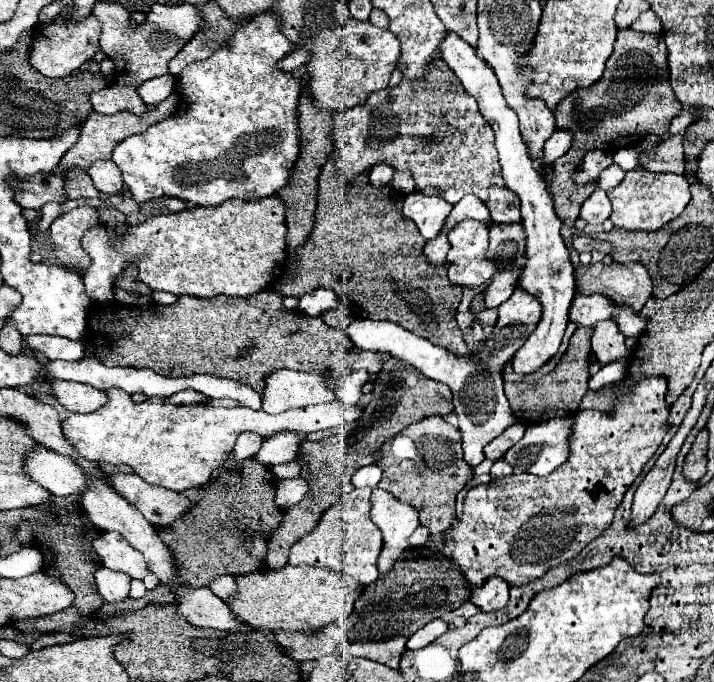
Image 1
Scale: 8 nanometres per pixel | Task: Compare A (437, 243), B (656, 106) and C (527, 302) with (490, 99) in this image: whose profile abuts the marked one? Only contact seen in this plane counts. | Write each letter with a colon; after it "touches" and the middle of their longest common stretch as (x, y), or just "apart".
A: apart
B: touches (553, 203)
C: touches (538, 322)

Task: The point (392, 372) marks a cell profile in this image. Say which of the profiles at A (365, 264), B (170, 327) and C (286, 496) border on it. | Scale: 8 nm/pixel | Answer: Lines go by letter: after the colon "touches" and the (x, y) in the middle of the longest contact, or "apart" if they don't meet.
A: apart
B: touches (381, 368)
C: touches (306, 494)

